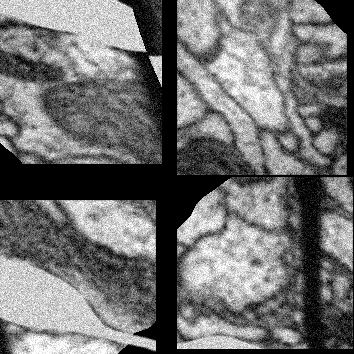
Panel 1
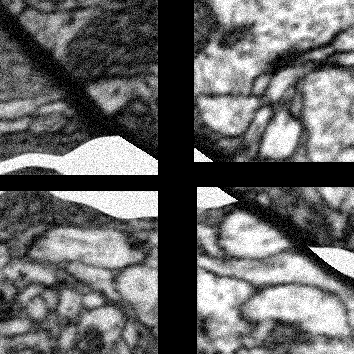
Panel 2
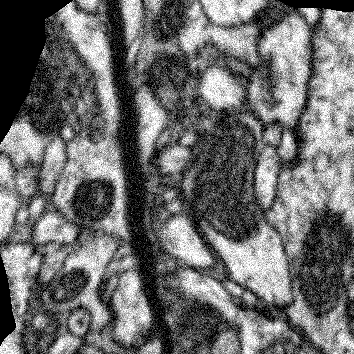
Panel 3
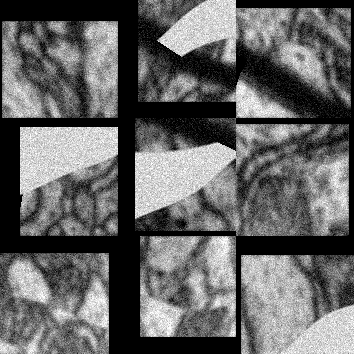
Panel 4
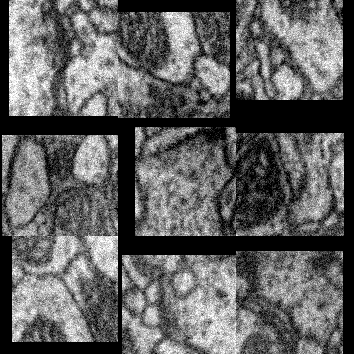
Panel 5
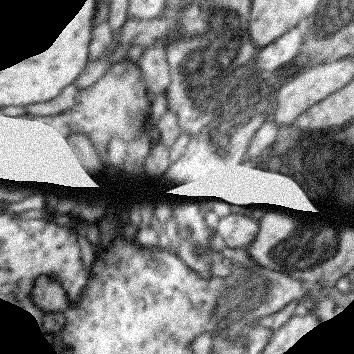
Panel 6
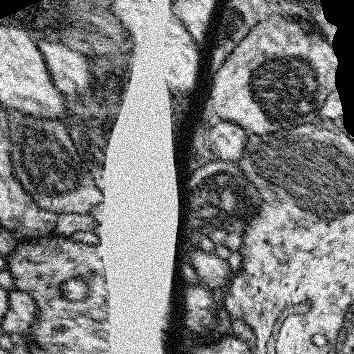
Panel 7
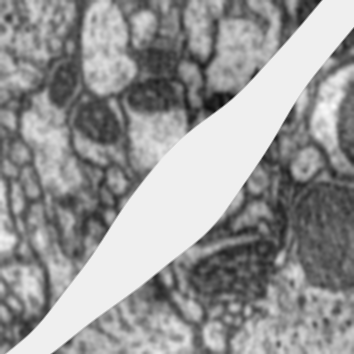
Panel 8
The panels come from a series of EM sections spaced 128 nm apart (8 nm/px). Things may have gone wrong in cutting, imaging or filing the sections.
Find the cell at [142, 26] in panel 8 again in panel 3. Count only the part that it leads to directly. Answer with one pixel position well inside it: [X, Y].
[220, 88]

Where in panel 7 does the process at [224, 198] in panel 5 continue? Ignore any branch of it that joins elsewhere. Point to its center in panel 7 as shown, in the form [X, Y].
[21, 317]

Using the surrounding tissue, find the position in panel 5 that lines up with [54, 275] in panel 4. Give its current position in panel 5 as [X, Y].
[68, 161]

